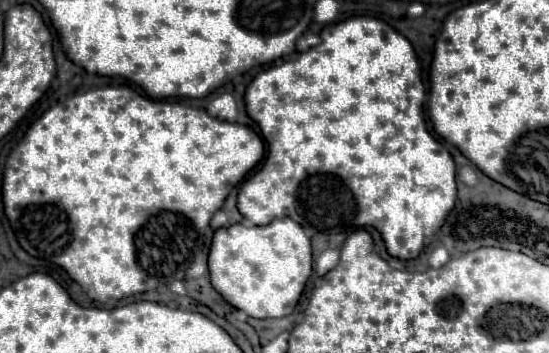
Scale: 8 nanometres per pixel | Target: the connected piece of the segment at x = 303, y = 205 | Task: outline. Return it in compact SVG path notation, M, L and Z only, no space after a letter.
M356 16L344 22L334 22L326 26L320 36L322 36L322 42L318 46L310 48L308 52L302 52L296 60L290 60L290 62L284 62L280 66L272 66L260 72L252 80L252 84L246 88L246 96L244 96L246 110L250 118L258 122L262 136L268 142L268 158L266 158L266 164L262 164L262 170L252 174L242 184L238 192L238 210L246 220L250 220L256 226L270 224L274 218L280 218L280 216L290 216L292 208L294 208L294 222L298 222L300 226L310 226L316 232L324 232L324 234L334 234L346 228L374 226L384 236L390 256L402 258L402 260L416 258L424 246L424 240L442 228L442 222L454 208L458 190L456 190L456 166L450 152L426 128L426 118L424 118L426 90L420 78L414 48L390 24L368 16Z

